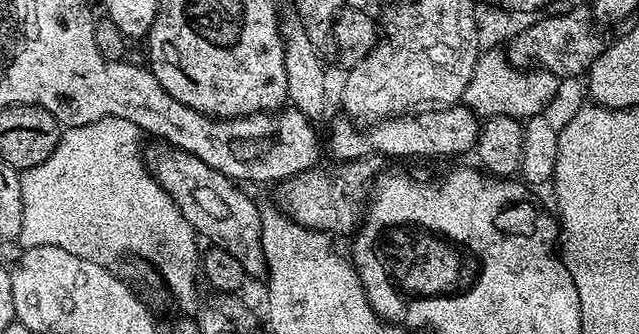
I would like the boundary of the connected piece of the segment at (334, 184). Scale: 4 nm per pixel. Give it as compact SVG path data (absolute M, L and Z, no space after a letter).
M353 161L346 166L349 168L345 172L314 169L284 180L279 190L282 201L289 203L284 204L285 214L299 225L330 237L341 235L344 231L352 232L362 218L363 204L367 199L367 179L365 183L363 164L361 161Z

